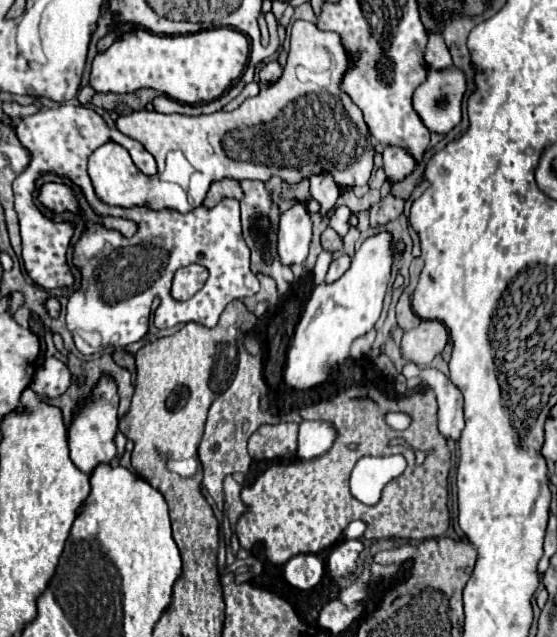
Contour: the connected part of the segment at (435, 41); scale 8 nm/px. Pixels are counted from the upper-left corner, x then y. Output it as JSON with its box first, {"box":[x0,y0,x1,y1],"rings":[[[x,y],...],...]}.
{"box":[425,32,451,68],"rings":[[[431,32],[429,34],[429,42],[427,42],[427,50],[425,50],[425,60],[431,68],[449,68],[451,62],[451,54],[449,48],[445,44],[445,38],[441,32]]]}

